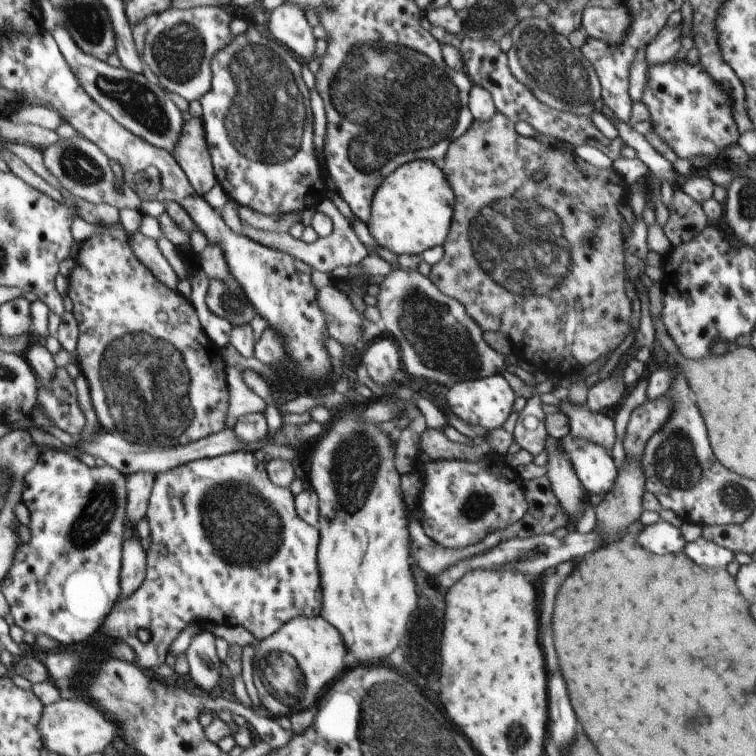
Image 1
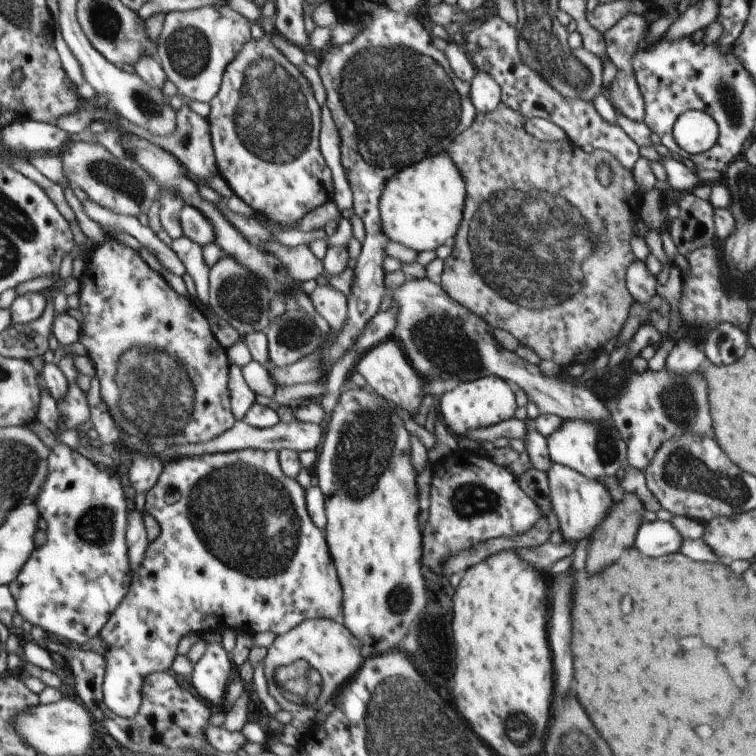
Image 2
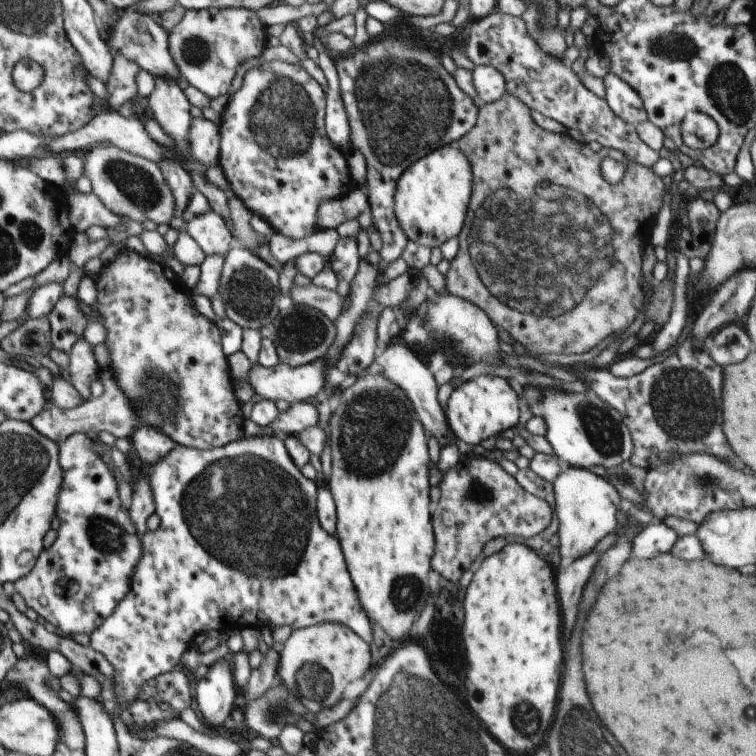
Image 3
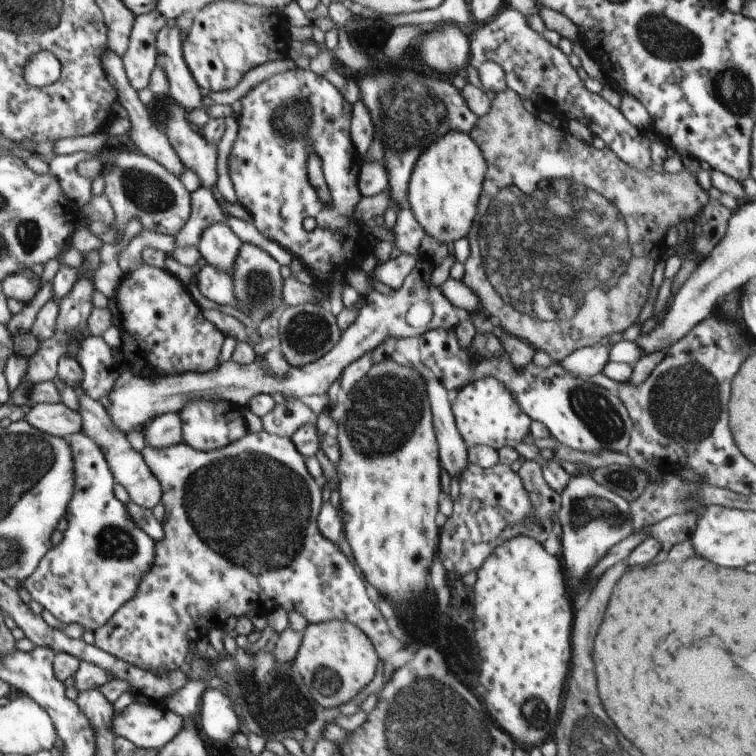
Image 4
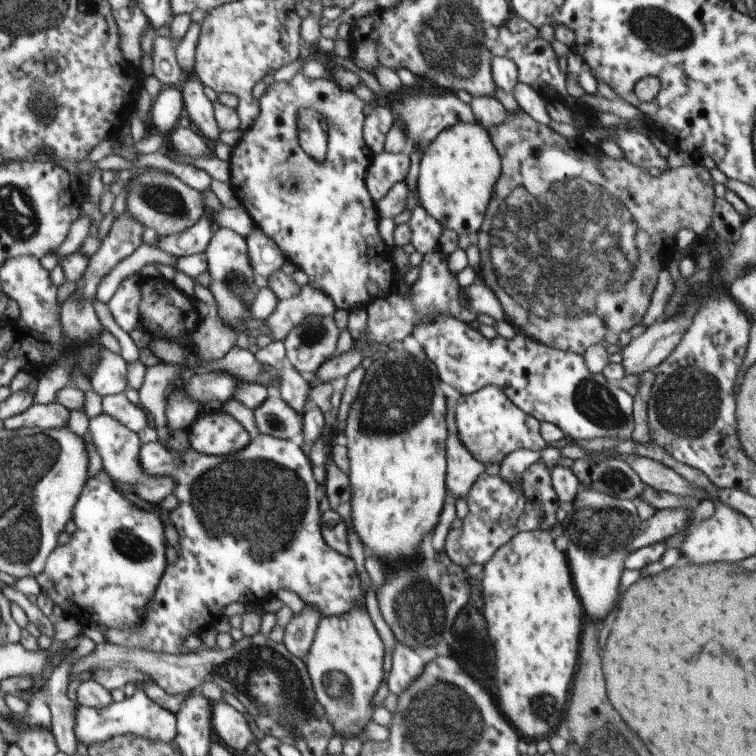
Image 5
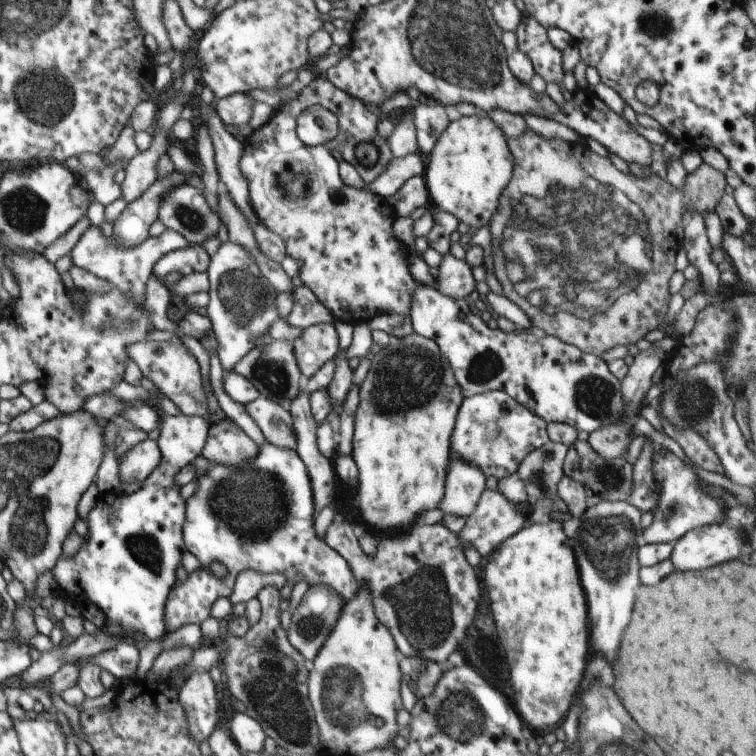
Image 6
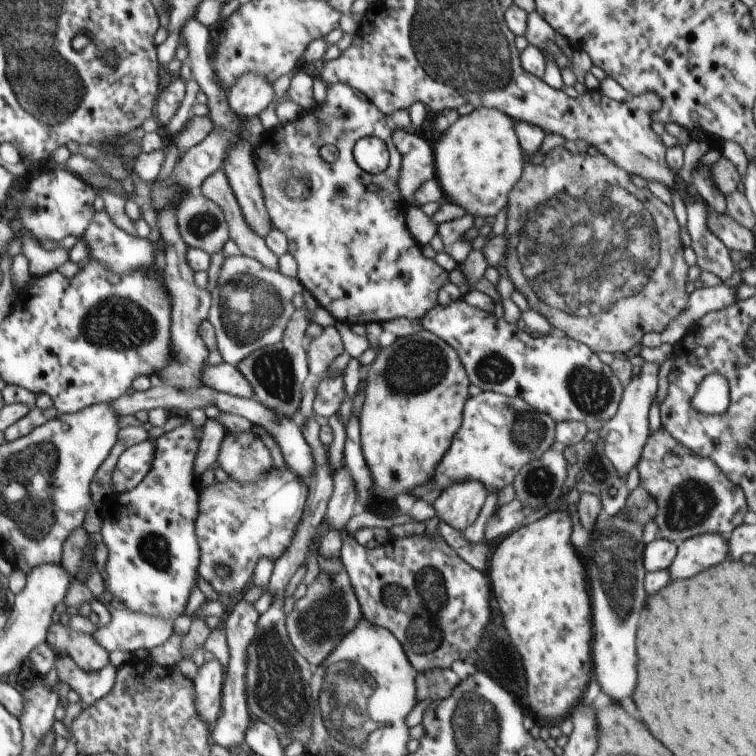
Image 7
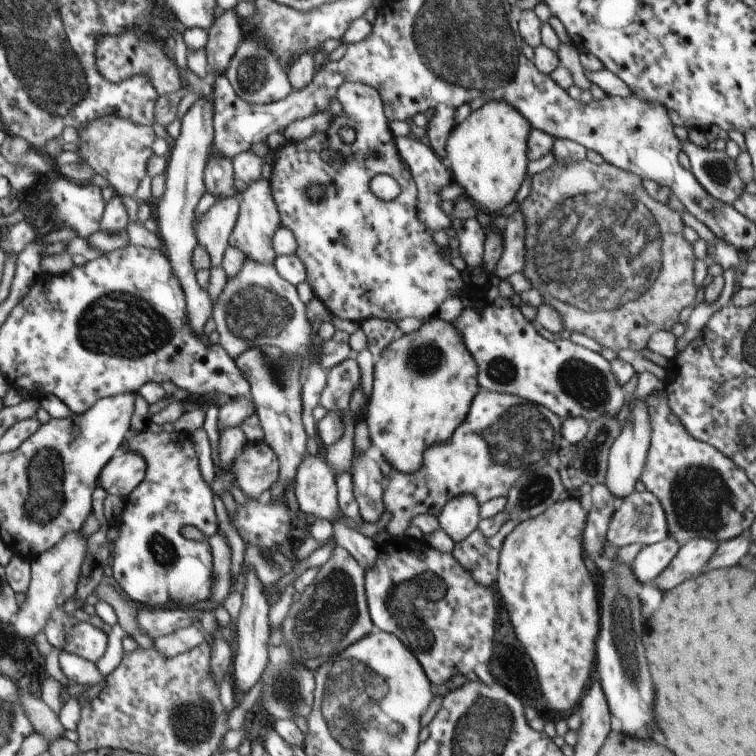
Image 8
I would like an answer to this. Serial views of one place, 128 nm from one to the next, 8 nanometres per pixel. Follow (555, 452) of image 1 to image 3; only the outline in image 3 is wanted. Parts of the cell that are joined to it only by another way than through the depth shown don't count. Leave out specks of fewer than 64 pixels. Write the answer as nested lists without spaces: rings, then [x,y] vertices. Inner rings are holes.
[[[563,467],[553,482],[553,495],[555,498],[551,504],[559,520],[558,551],[564,564],[592,553],[604,536],[619,531],[618,515],[622,496],[605,477],[596,475],[588,469]]]

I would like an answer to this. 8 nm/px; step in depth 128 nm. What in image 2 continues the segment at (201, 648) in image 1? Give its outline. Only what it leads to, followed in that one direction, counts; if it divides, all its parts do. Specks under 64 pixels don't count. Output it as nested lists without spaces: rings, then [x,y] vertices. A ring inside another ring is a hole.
[[[207,644],[206,652],[194,665],[189,680],[206,704],[224,706],[232,672],[230,654],[220,644]]]

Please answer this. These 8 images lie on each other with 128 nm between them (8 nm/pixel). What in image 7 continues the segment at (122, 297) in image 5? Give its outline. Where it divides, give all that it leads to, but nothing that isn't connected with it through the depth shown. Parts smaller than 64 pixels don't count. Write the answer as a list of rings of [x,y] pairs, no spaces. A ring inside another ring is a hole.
[[[105,209],[96,211],[95,219],[92,220],[87,228],[83,239],[89,246],[91,252],[90,259],[105,264],[119,275],[132,273],[142,267],[151,267],[151,264],[155,262],[154,247],[148,238],[143,239],[142,237],[130,236],[130,234],[125,233],[117,224],[114,224]]]

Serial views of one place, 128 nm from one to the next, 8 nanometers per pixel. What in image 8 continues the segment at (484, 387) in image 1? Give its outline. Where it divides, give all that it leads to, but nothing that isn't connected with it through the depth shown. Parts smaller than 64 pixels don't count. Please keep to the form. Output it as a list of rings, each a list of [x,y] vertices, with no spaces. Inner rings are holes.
[[[496,391],[479,392],[473,398],[464,422],[443,443],[428,447],[423,452],[423,463],[412,474],[406,474],[391,469],[386,475],[388,486],[383,490],[385,510],[392,514],[386,530],[392,537],[404,535],[411,525],[412,519],[418,515],[432,515],[437,518],[444,505],[460,495],[472,495],[480,506],[488,500],[507,496],[516,479],[524,468],[548,463],[550,452],[561,449],[562,422],[565,418],[558,418],[552,412],[544,412],[542,405],[528,403],[527,400],[510,393]]]

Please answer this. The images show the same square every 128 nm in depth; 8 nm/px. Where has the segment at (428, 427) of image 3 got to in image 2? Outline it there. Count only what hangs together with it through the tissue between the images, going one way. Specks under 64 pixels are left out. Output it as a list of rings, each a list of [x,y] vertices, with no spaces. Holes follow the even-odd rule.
[[[393,338],[377,344],[374,348],[366,351],[358,358],[354,372],[359,372],[364,376],[368,388],[382,395],[386,400],[391,401],[394,406],[401,407],[410,414],[416,416],[420,406],[422,406],[422,388],[425,385],[425,378],[416,373],[412,367],[408,356],[397,340]]]

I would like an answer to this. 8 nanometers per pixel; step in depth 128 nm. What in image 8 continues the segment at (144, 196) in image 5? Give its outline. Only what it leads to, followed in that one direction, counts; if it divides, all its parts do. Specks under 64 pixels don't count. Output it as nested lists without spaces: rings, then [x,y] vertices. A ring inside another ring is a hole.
[[[238,195],[224,198],[203,213],[194,225],[197,244],[208,251],[212,268],[222,264],[224,251],[230,245],[230,236],[238,222],[240,207],[242,200]]]

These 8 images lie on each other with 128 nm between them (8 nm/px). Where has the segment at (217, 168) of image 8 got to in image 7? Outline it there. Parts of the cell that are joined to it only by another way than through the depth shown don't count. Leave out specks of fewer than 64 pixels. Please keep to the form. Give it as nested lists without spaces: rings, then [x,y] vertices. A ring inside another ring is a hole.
[[[222,168],[207,176],[199,191],[223,209],[227,224],[230,226],[230,238],[238,245],[241,254],[255,258],[266,268],[277,270],[279,257],[268,248],[261,236],[248,228],[236,195]]]

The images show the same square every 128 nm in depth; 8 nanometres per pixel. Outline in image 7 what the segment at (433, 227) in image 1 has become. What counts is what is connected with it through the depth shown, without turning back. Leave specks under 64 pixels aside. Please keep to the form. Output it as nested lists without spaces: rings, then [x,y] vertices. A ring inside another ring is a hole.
[[[477,108],[461,117],[448,130],[431,141],[435,158],[435,176],[445,192],[444,200],[461,206],[474,218],[496,216],[507,205],[512,187],[520,180],[527,155],[515,131],[515,120],[497,108]]]

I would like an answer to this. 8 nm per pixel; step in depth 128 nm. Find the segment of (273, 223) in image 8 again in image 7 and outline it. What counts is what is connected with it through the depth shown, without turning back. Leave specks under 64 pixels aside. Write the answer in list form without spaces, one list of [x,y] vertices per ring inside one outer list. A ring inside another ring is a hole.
[[[240,142],[229,151],[222,170],[236,195],[248,228],[263,239],[273,229],[265,207],[259,172],[253,158],[254,146]]]

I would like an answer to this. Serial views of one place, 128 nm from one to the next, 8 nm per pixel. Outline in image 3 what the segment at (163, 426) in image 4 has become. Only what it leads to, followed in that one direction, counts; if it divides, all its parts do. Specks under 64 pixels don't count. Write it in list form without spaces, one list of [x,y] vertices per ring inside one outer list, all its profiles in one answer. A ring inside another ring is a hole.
[[[140,426],[130,437],[132,446],[136,450],[143,465],[141,473],[147,476],[146,465],[153,465],[167,455],[177,442],[174,442],[164,431],[156,427]]]

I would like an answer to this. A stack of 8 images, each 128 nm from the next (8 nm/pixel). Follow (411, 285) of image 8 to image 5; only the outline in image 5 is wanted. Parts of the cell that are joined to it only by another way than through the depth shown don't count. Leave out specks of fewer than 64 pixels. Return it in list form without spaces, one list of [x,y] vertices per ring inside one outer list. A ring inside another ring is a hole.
[[[298,72],[290,79],[288,83],[273,82],[266,90],[259,89],[258,117],[240,140],[226,150],[225,157],[230,164],[229,184],[255,225],[280,248],[287,261],[308,276],[312,288],[332,298],[336,309],[348,312],[360,304],[366,307],[372,300],[391,294],[399,281],[393,252],[378,232],[378,212],[364,182],[372,158],[362,132],[366,104],[352,91],[340,88],[329,75],[309,78]],[[306,108],[318,110],[328,124],[327,156],[322,162],[312,160],[298,143],[298,116],[300,110]]]

